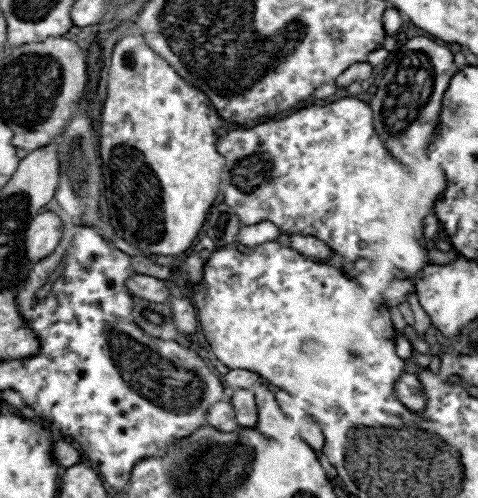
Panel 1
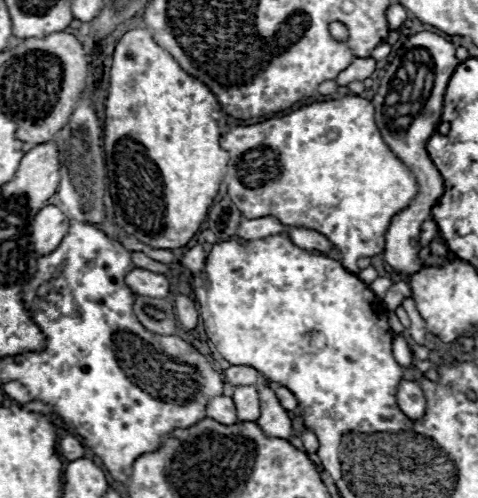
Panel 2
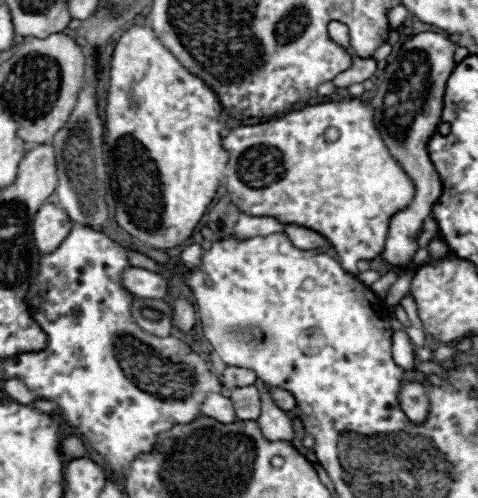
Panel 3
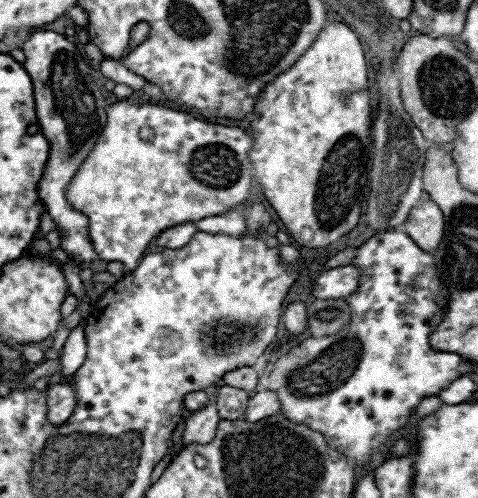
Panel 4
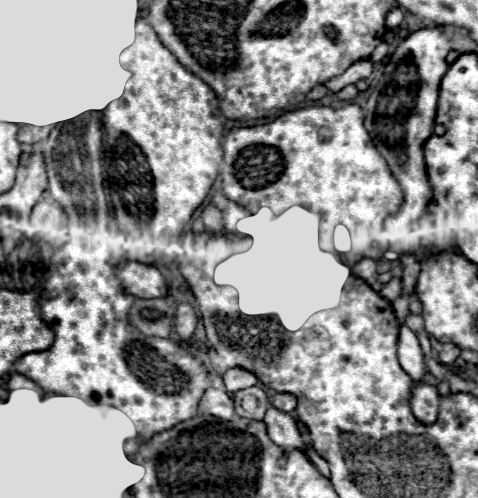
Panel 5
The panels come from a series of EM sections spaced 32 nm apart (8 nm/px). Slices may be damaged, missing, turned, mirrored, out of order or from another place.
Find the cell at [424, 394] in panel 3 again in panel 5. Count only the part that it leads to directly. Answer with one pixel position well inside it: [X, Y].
[425, 403]

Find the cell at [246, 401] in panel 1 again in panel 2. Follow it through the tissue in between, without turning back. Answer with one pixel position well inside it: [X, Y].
[246, 398]

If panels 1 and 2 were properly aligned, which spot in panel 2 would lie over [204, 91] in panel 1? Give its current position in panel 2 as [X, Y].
[207, 86]

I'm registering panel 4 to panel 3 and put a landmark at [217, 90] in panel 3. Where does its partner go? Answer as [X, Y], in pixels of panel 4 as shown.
[260, 90]

